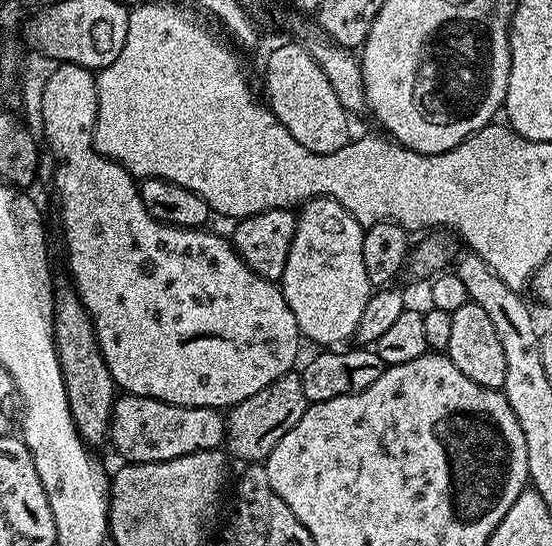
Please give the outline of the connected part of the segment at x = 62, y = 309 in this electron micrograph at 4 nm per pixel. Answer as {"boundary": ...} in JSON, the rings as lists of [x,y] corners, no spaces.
{"boundary":[[[58,289],[53,296],[53,339],[59,356],[59,368],[63,372],[67,404],[74,420],[78,436],[85,444],[97,448],[109,437],[109,421],[115,401],[113,377],[103,360],[103,352],[97,343],[91,316],[76,290]]]}

